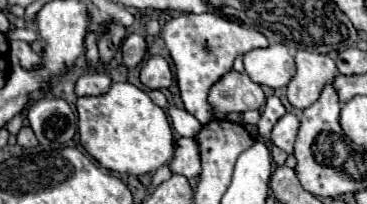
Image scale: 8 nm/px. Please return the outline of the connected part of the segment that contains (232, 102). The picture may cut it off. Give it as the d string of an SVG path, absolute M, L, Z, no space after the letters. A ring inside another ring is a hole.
M233 69L209 89L207 103L215 119L227 119L229 113L261 109L265 103L265 93L245 73Z

